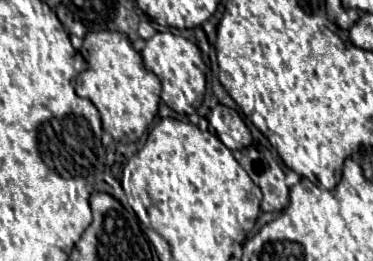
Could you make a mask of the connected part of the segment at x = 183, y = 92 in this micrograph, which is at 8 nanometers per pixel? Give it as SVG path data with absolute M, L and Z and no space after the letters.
M170 31L156 33L150 37L142 49L142 61L148 71L152 71L162 83L162 101L182 115L192 115L204 97L206 91L206 77L204 77L204 63L200 57L200 49L184 39L182 35L174 35Z

